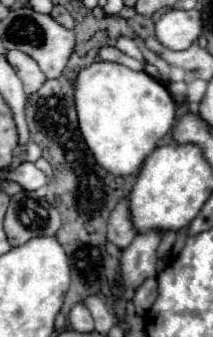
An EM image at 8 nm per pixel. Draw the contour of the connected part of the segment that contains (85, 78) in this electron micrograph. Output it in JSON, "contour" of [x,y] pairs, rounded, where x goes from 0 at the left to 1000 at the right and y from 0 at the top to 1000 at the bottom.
{"contour":[[[441,181],[347,234],[347,300],[376,395],[460,490],[592,525],[648,507],[732,424],[789,401],[826,347],[826,306],[789,264],[685,211],[620,211],[563,187]]]}

